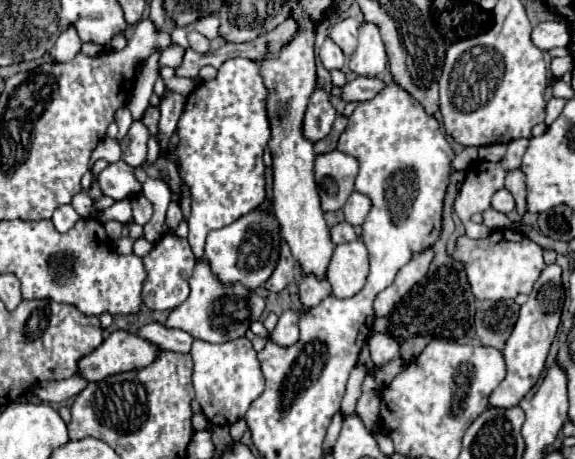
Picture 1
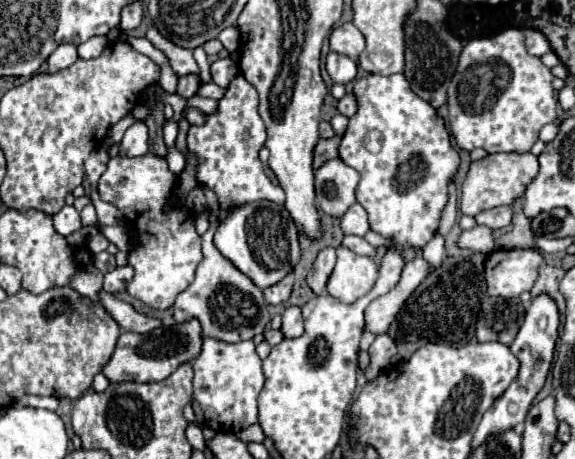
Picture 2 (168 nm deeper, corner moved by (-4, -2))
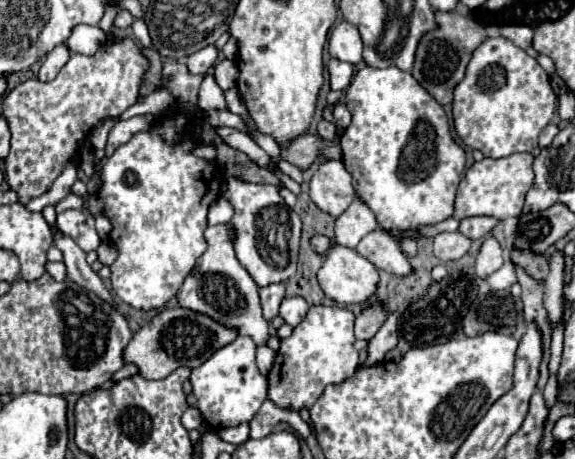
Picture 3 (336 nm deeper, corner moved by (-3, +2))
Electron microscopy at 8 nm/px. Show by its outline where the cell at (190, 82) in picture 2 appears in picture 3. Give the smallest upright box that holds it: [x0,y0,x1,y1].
[187,46,219,74]

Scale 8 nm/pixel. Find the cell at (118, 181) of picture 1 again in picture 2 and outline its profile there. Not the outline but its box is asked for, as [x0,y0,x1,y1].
[98,154,202,310]

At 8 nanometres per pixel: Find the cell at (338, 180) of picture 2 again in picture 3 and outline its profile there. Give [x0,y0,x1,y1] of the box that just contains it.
[309,160,355,218]

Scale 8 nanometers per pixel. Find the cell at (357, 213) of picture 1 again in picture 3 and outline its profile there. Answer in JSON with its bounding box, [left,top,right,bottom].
[335,198,379,248]

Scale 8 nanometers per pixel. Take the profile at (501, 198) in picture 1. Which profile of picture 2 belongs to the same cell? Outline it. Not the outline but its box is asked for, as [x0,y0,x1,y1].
[476,206,512,228]

